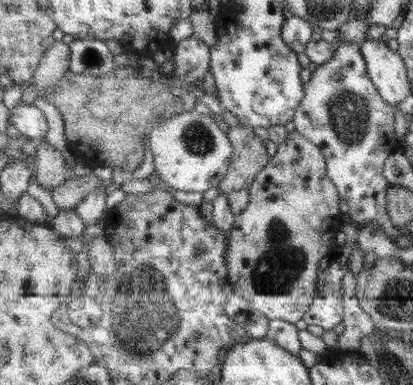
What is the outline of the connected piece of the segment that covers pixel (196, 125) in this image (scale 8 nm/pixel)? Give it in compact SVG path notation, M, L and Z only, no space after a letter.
M192 110L165 116L152 125L148 138L155 172L170 189L198 193L220 189L221 181L230 169L234 148L229 134L220 129L212 114Z

